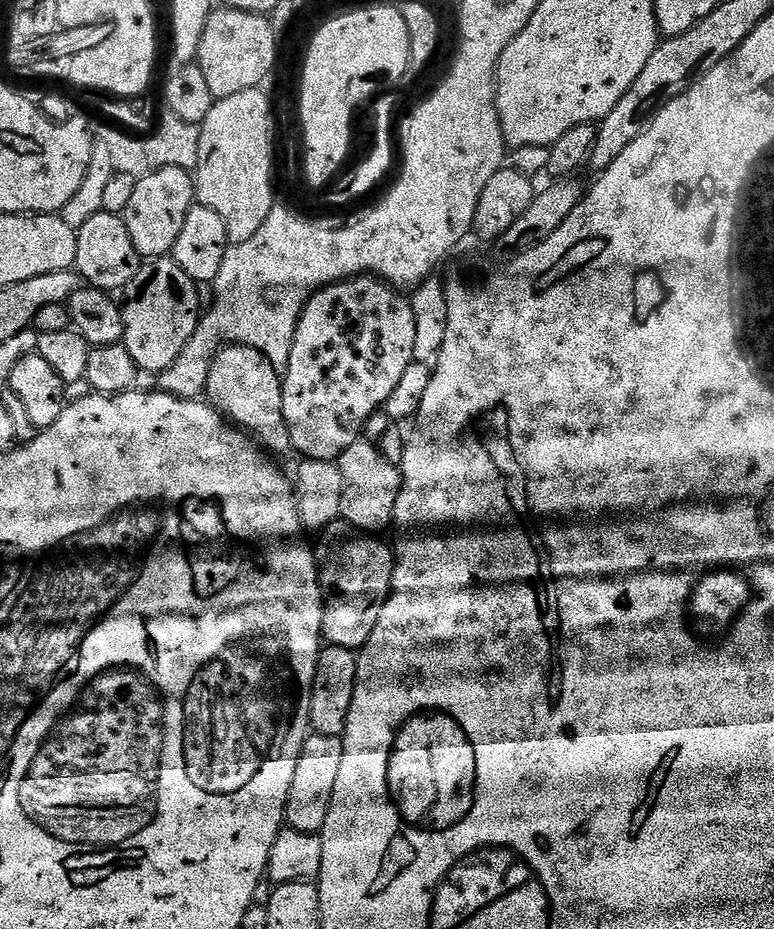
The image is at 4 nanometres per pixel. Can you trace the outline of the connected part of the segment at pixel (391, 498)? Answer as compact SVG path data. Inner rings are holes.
M358 439L354 446L350 446L339 458L342 470L342 506L340 507L340 520L352 525L360 534L380 534L383 528L392 528L396 519L396 499L400 493L402 472L395 464L381 454L379 447L373 441Z

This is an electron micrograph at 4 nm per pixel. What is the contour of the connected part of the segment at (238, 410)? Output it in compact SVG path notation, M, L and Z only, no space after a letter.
M225 344L212 359L206 396L221 416L255 437L269 453L291 453L290 430L286 426L286 414L282 414L283 389L281 373L270 366L262 353L250 346Z

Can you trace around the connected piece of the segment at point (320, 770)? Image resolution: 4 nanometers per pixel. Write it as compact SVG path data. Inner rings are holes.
M309 735L294 770L294 782L290 782L290 794L284 807L287 827L299 832L324 831L326 814L330 814L330 802L334 794L334 782L338 782L338 769L342 766L344 741L339 736Z

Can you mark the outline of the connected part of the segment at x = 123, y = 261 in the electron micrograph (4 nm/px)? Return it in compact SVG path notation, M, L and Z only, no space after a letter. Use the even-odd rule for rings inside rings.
M99 212L86 222L86 226L76 229L75 271L85 285L100 288L103 292L119 293L138 274L142 258L130 242L130 230L126 230L123 215L115 212Z

